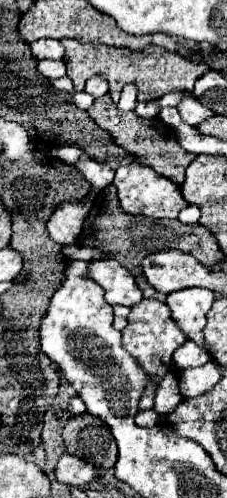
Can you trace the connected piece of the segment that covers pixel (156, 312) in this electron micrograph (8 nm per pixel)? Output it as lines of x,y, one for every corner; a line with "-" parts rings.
144,298
142,302
132,306
132,312
128,314
128,326
122,330
122,346
142,364
142,368
150,374
150,384
146,386
144,396
140,398
140,410
152,408
154,406
154,390
158,386
158,382
162,380
162,376
166,372
174,372
180,374
174,364
172,364
172,352
186,342
186,336
178,330
178,326
174,324
170,310
164,302
158,300
148,300

